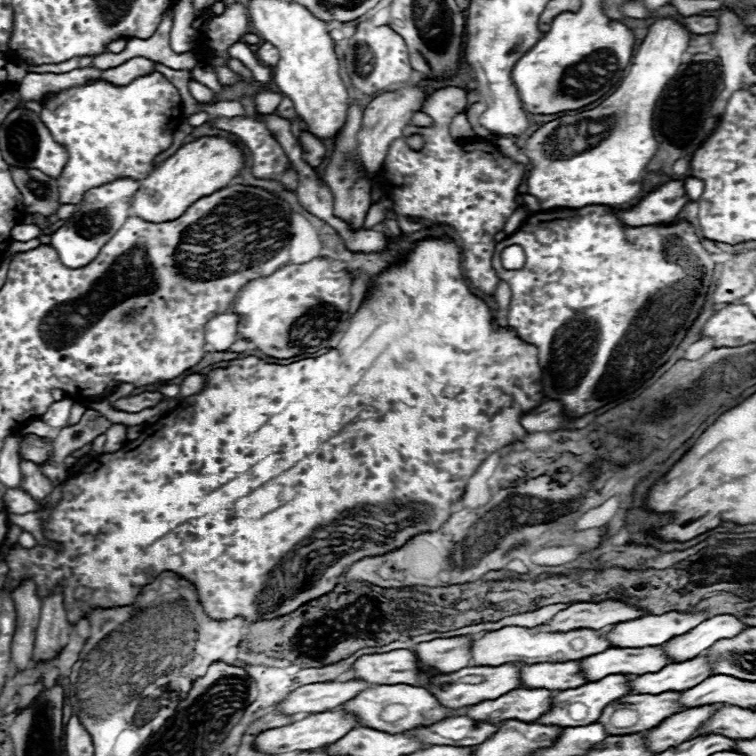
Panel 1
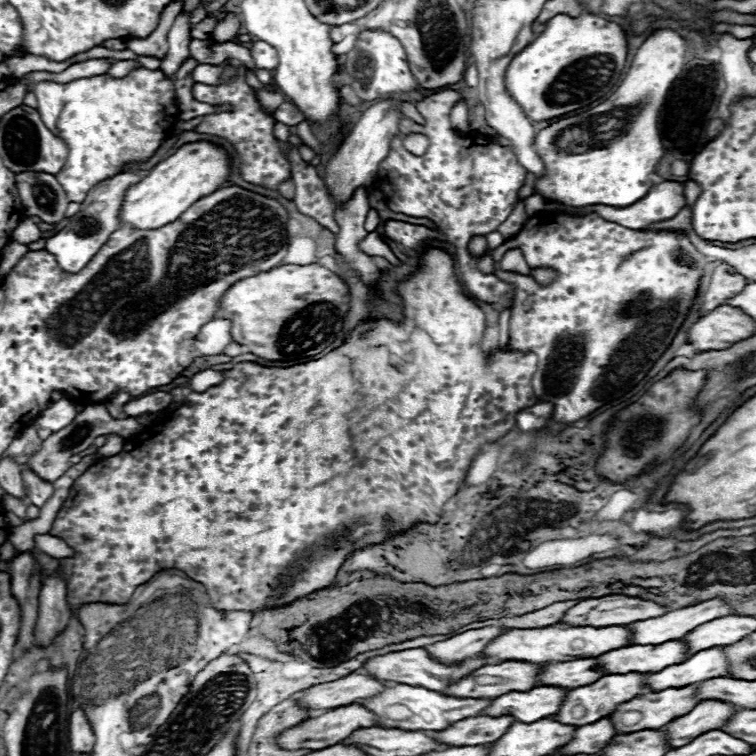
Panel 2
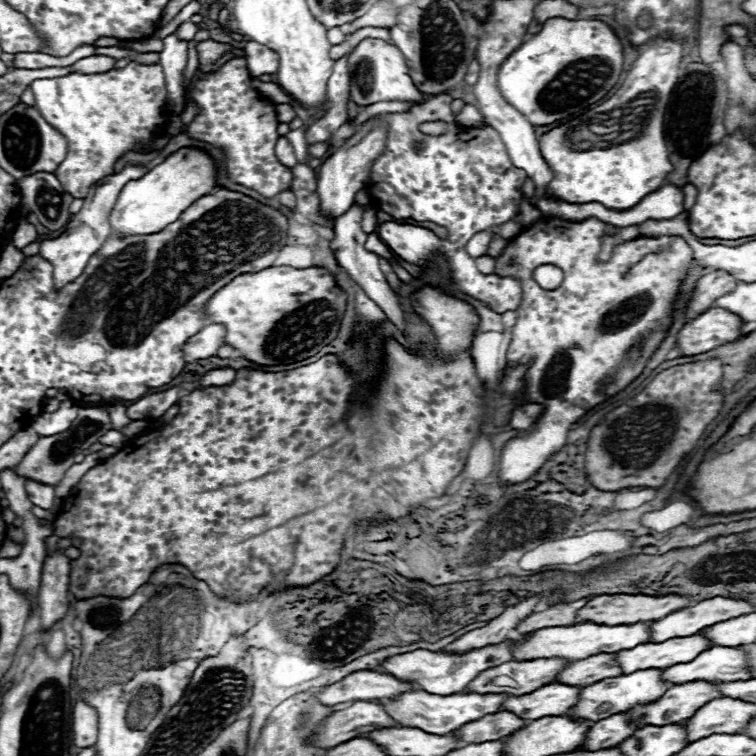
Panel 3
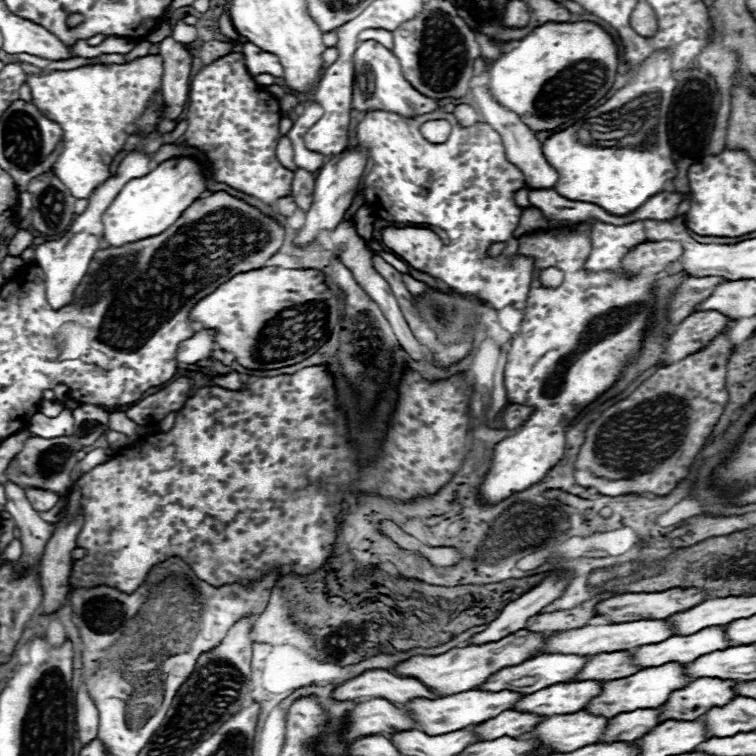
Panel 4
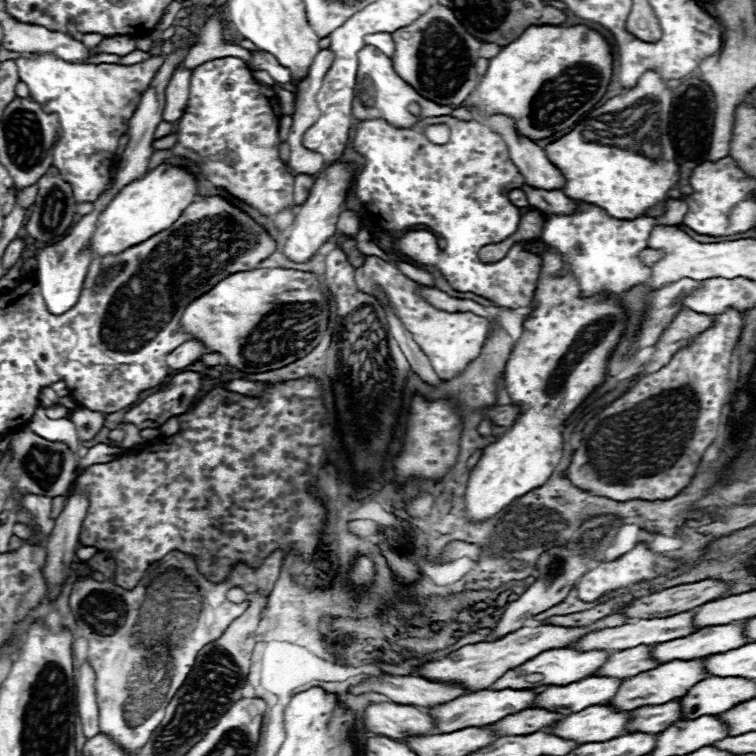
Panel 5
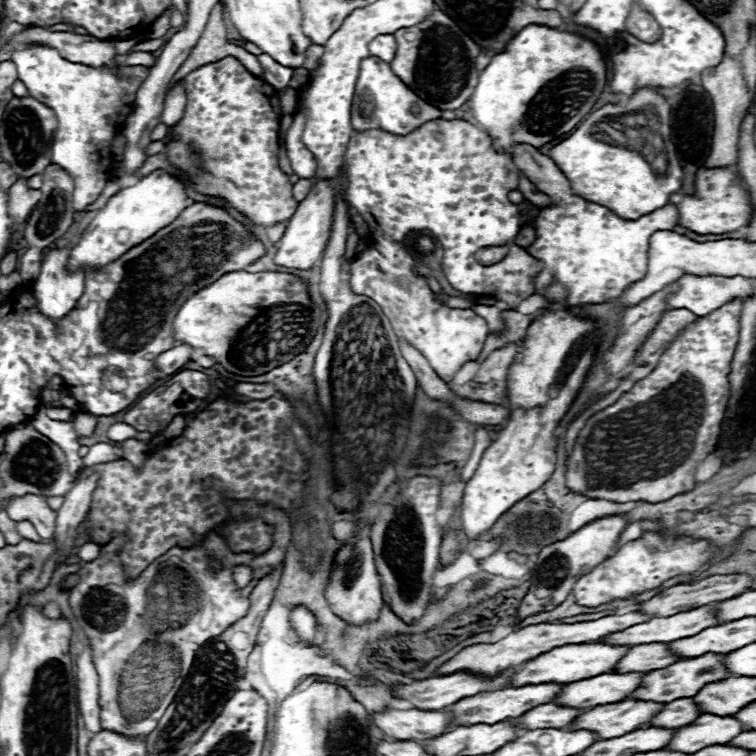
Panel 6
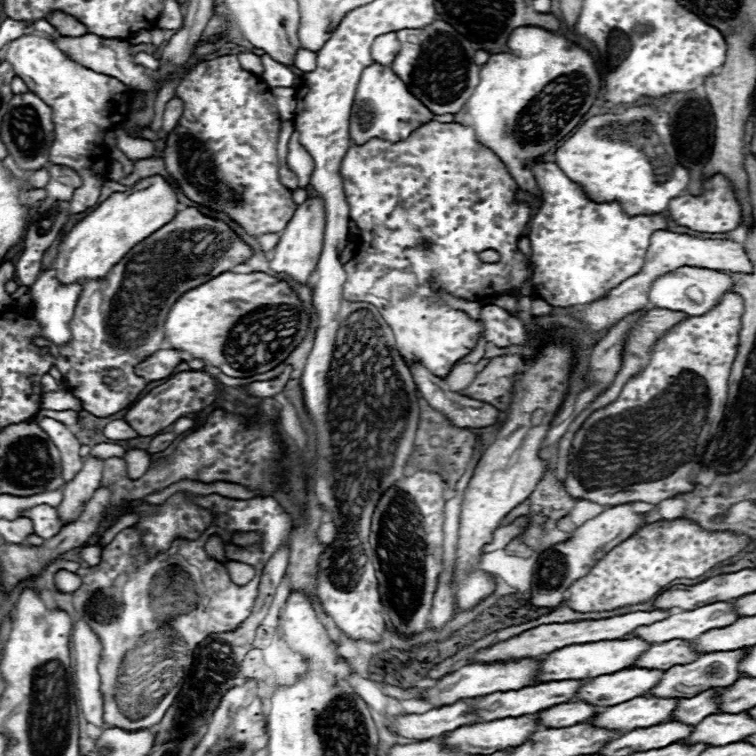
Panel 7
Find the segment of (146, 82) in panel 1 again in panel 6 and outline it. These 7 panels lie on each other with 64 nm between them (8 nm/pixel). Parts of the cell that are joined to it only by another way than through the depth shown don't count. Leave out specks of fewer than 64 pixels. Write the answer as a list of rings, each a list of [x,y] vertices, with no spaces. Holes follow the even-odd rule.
[[[28,46],[12,54],[18,78],[26,84],[28,94],[42,100],[58,116],[58,130],[52,140],[52,164],[58,164],[74,178],[74,208],[84,210],[96,202],[110,178],[110,150],[114,136],[122,130],[134,108],[136,92],[150,74],[150,66],[92,68],[64,60],[54,48]]]

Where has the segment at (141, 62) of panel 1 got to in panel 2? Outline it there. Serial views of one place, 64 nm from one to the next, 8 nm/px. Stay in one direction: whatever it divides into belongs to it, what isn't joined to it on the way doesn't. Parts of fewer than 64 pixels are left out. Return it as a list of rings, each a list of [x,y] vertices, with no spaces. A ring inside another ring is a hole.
[[[118,60],[116,64],[110,66],[110,70],[106,74],[114,76],[114,78],[124,78],[132,68],[140,68],[140,62],[136,62],[136,60]]]

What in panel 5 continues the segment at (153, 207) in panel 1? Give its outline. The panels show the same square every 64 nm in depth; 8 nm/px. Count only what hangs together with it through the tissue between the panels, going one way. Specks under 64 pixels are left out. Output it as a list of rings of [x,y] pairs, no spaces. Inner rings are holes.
[[[160,164],[150,170],[144,178],[132,180],[126,184],[106,206],[106,210],[98,218],[98,228],[92,238],[92,254],[118,254],[134,244],[148,240],[150,236],[170,228],[174,220],[182,214],[182,210],[198,198],[198,180],[184,166]]]

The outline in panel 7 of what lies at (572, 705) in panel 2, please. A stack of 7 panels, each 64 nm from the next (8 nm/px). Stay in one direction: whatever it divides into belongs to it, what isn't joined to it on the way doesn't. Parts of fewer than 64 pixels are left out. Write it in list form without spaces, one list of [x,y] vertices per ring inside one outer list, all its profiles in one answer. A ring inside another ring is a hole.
[[[732,650],[732,652],[710,652],[702,654],[698,660],[690,664],[676,664],[668,668],[660,682],[646,692],[646,696],[658,696],[658,698],[686,698],[686,696],[696,696],[698,692],[704,692],[706,688],[718,688],[718,686],[730,686],[734,680],[740,678],[738,674],[738,660],[742,658],[742,650]]]

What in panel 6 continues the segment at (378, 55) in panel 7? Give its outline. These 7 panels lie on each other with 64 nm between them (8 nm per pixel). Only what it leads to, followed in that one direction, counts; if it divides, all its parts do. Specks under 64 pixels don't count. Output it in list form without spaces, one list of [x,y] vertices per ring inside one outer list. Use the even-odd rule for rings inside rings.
[[[382,34],[376,36],[374,40],[370,40],[370,52],[374,56],[378,56],[384,62],[392,62],[394,54],[396,54],[396,40],[392,34]]]

